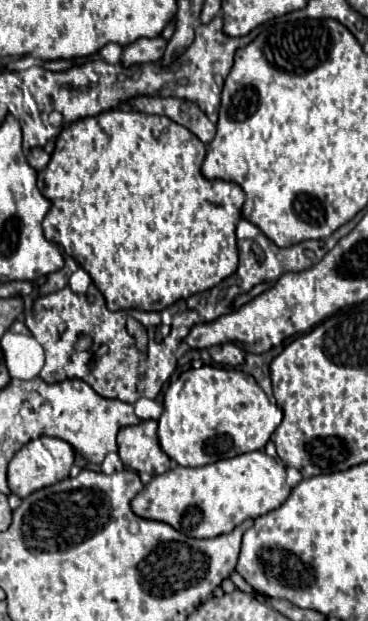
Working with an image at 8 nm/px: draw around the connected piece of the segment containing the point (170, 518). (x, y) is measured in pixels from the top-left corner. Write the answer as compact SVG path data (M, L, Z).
M257 450L199 468L177 466L165 474L157 474L131 500L131 508L137 516L165 522L185 536L215 538L229 534L247 518L257 518L279 508L289 492L291 486L285 482L285 466L277 458Z

